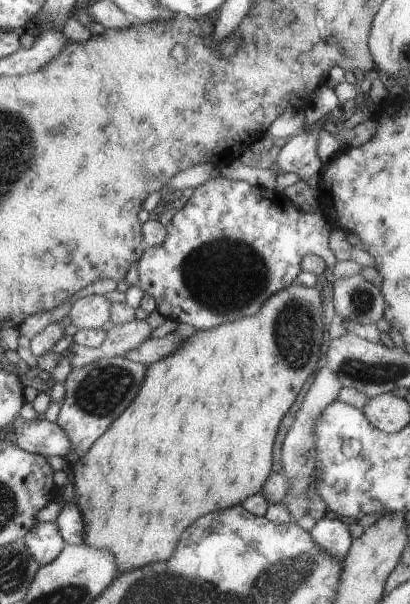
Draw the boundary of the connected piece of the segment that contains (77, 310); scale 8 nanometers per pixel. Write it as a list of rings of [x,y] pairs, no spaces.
[[[103,295],[79,298],[66,316],[78,329],[107,329],[110,326],[111,302]]]

